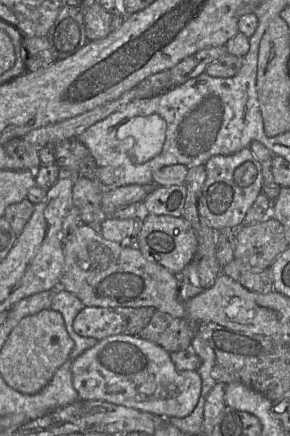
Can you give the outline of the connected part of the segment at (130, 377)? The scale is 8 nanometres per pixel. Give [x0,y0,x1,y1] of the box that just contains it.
[72,334,202,419]

